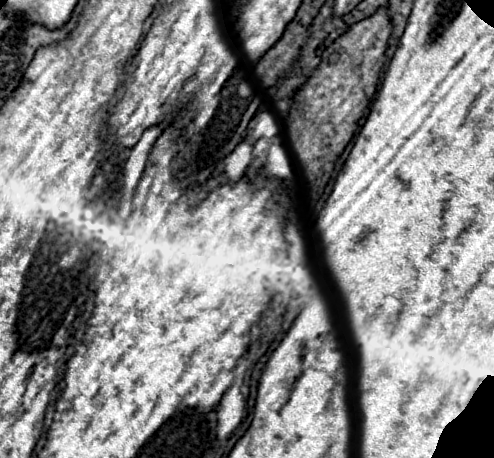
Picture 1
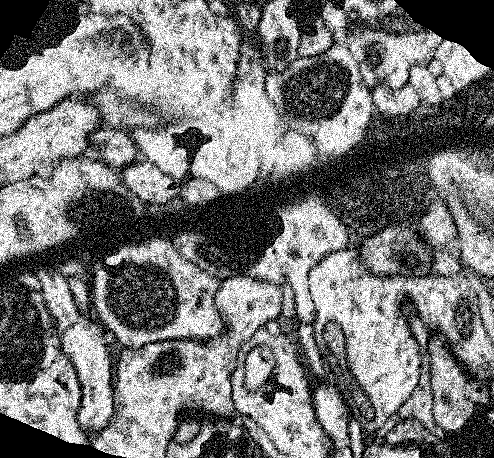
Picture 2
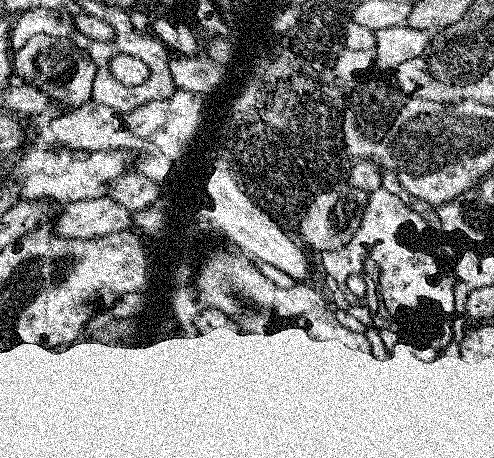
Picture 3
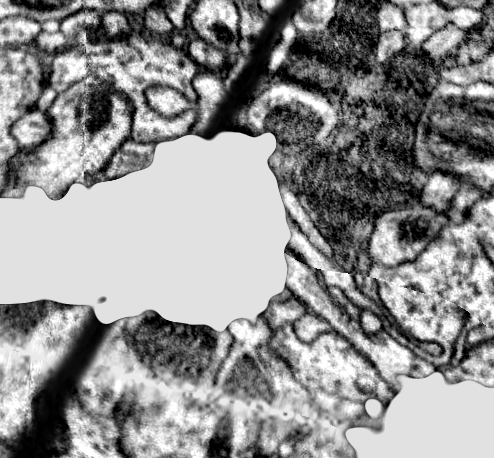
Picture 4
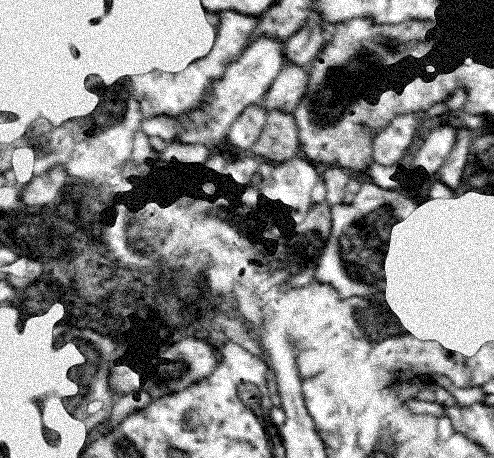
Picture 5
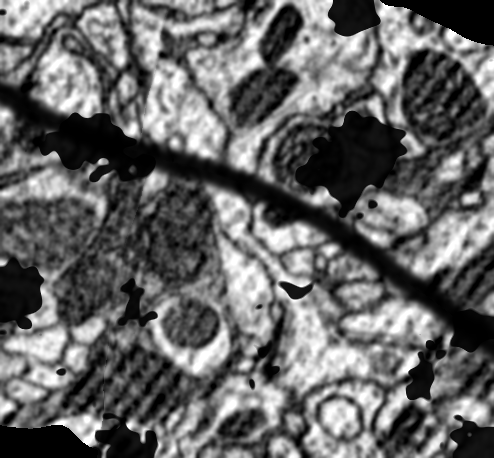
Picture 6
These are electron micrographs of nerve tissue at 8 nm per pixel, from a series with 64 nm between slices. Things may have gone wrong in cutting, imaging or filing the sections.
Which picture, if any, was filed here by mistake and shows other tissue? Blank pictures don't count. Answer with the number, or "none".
1

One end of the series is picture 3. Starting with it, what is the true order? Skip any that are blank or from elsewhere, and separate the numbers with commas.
3, 6, 4, 5, 2

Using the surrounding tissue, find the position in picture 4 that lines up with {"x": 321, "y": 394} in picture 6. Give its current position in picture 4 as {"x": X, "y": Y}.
{"x": 193, "y": 118}

